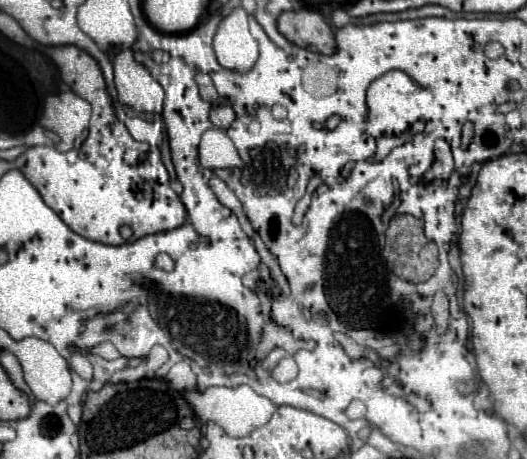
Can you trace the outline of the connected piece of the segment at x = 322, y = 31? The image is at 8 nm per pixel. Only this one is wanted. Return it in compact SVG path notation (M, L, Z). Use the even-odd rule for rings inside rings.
M309 9L285 11L277 19L277 29L291 43L305 47L309 51L331 55L335 51L335 39L331 25L317 13Z

